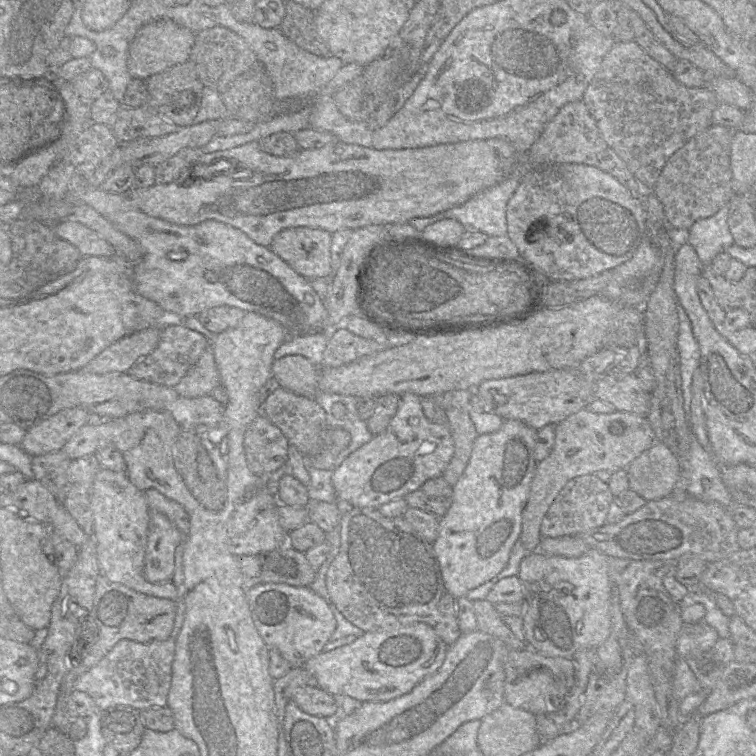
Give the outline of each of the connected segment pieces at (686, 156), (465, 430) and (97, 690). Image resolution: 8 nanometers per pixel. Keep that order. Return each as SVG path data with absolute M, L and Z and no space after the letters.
M711 125L669 158L653 187L669 227L689 229L697 220L713 216L729 203L733 196L730 144L735 133L732 127Z
M475 389L451 390L442 394L441 407L448 417L454 454L442 473L442 477L452 487L463 474L472 453L478 433L470 418L470 398Z
M173 637L148 643L122 639L95 666L77 679L74 689L89 694L100 711L116 705L128 705L138 710L166 706L175 644Z

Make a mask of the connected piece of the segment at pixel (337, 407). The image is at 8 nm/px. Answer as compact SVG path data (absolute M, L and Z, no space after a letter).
M317 393L314 397L326 413L329 428L340 428L348 431L351 441L336 458L338 467L352 452L371 441L374 435L369 431L367 422L358 415L359 398L334 393Z

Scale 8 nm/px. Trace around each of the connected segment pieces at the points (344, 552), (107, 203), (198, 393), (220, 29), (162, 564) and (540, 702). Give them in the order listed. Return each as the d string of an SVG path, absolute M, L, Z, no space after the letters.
M343 507L340 548L326 575L331 601L352 624L366 632L380 632L425 623L431 626L448 646L462 635L457 604L446 589L433 544L416 532L404 516L388 518L378 508Z
M65 161L56 162L49 172L42 178L40 183L36 187L37 193L47 200L59 200L66 199L72 202L84 203L92 207L95 211L100 213L106 219L108 219L113 226L120 232L126 234L132 239L136 240L142 247L144 254L142 258L135 264L131 264L128 260L121 254L117 253L110 257L111 259L119 262L122 265L131 265L131 278L134 284L134 288L138 294L141 296L156 302L168 316L172 317L190 317L198 316L201 313L218 306L231 306L239 308L245 312L255 312L261 314L265 317L271 318L279 322L289 334L308 334L312 332L318 332L322 330L325 324L325 319L327 317L327 310L324 304L324 300L316 293L316 291L311 286L310 280L298 274L294 269L292 269L284 260L277 256L269 247L261 246L255 243L247 234L242 232L233 226L219 222L216 220L206 220L200 224L194 226L182 226L173 224L166 220L151 217L144 212L140 211L131 201L127 194L117 194L112 192L106 192L102 188L95 188L89 185L88 181L84 179L74 168L73 165Z
M209 345L196 364L173 388L183 397L196 398L210 395L218 386L220 386L220 376Z
M214 26L196 33L189 60L195 63L204 87L223 94L238 76L250 68L257 57L249 44L237 33L223 26Z
M150 510L144 576L151 583L172 580L175 550L185 535L163 513Z
M510 649L504 661L505 701L534 715L549 714L559 710L566 694L575 683L575 664L572 659L545 656L530 649Z

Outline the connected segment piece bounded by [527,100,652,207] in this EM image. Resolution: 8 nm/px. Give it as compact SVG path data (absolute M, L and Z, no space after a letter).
M582 100L569 102L559 110L530 147L527 159L531 164L541 166L557 163L580 163L594 166L616 178L634 198L642 201L645 207L645 200L652 192L652 189L633 176L626 163L606 143L595 119Z

